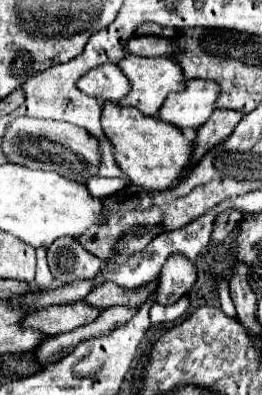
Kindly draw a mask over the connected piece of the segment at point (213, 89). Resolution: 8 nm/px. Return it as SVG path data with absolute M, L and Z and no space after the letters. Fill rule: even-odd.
M201 78L189 80L183 92L167 96L165 104L159 110L159 118L177 128L201 128L217 108L217 96L217 82Z

